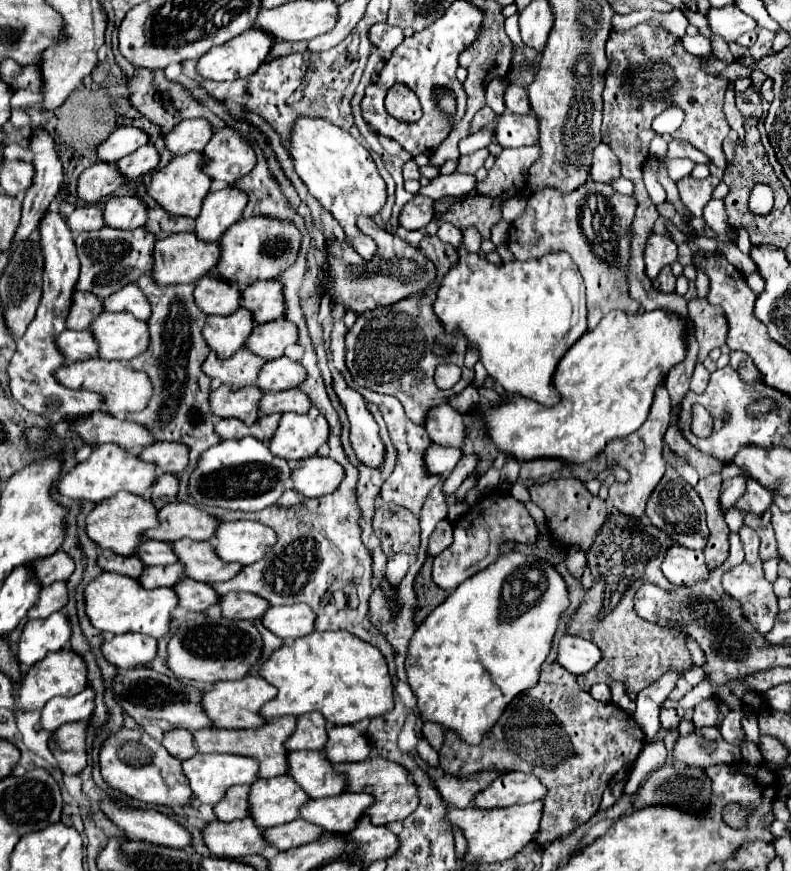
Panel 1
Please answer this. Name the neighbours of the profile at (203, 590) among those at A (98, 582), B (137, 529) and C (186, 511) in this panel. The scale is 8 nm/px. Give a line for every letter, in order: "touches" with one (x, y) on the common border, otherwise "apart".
A: touches (176, 595)
B: apart
C: apart

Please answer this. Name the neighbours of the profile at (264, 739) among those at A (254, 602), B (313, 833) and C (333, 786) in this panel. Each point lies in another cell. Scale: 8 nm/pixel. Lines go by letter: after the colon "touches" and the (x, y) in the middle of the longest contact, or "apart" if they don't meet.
A: apart
B: apart
C: touches (285, 763)

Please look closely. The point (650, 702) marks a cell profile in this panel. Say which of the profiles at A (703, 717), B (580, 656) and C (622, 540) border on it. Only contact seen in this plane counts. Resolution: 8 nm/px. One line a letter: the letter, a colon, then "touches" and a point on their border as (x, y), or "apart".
A: apart
B: apart
C: touches (659, 679)

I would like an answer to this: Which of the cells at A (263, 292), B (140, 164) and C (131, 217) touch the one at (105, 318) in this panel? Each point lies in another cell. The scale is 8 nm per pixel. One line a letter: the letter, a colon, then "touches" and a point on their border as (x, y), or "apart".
A: apart
B: apart
C: apart

